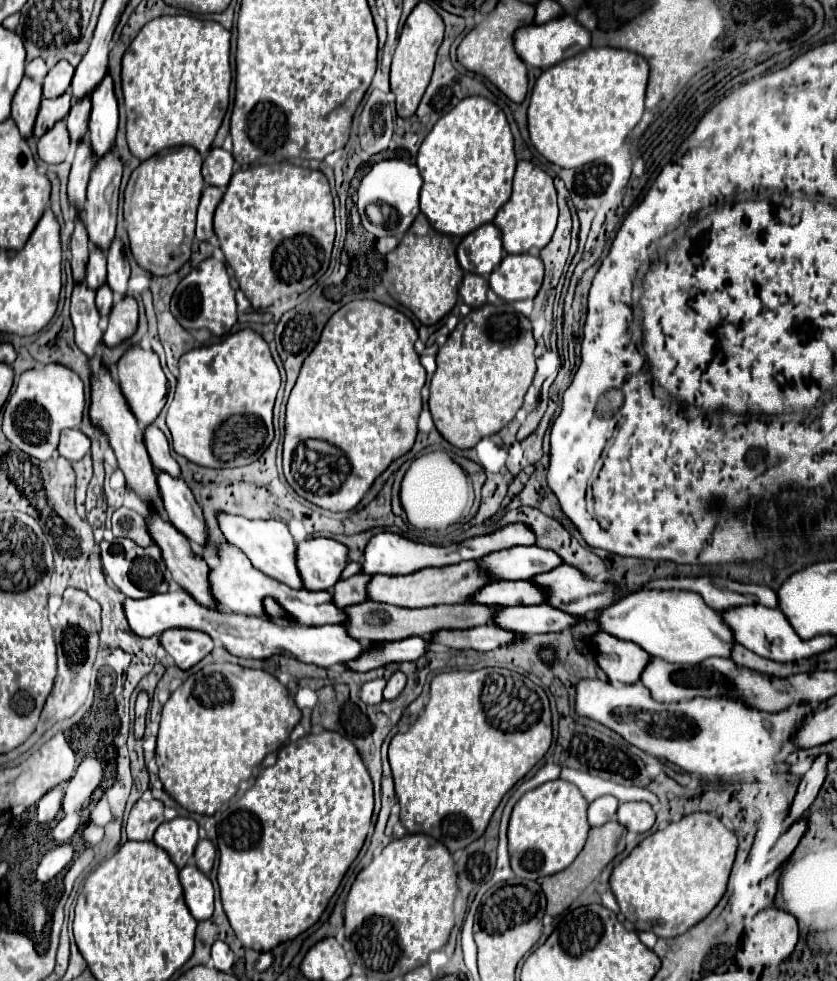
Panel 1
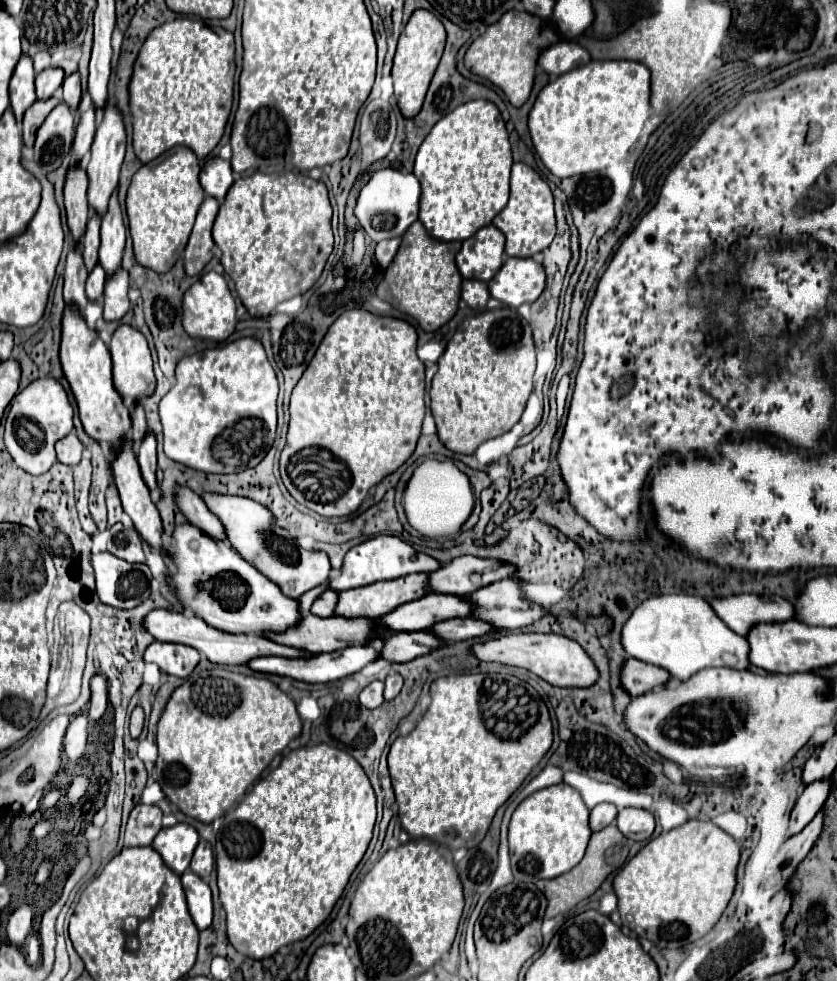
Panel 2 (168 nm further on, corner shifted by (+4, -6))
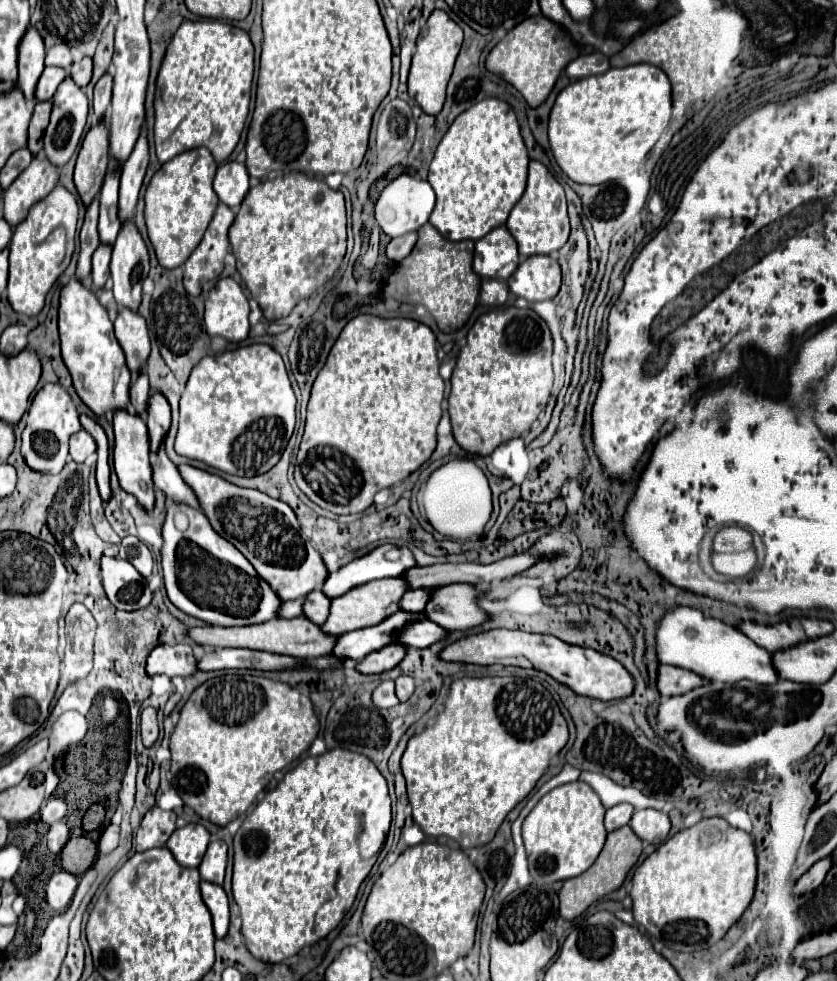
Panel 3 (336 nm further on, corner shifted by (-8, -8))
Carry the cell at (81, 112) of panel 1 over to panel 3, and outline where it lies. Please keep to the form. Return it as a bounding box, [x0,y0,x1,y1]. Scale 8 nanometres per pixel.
[71,58,91,88]

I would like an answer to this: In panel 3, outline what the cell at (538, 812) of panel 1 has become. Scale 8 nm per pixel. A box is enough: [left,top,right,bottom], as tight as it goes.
[523,780,605,884]

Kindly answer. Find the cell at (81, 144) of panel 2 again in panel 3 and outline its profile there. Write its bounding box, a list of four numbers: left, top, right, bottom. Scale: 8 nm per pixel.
[93,74,113,122]

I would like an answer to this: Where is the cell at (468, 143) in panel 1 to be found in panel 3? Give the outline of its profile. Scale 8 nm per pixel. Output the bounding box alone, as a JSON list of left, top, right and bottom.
[429,98,527,240]

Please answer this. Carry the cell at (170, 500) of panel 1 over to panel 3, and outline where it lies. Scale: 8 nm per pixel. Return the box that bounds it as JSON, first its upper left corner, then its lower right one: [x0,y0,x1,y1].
[149,394,171,454]

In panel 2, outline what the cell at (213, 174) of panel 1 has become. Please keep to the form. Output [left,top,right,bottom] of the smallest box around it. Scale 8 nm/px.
[199,156,233,202]

